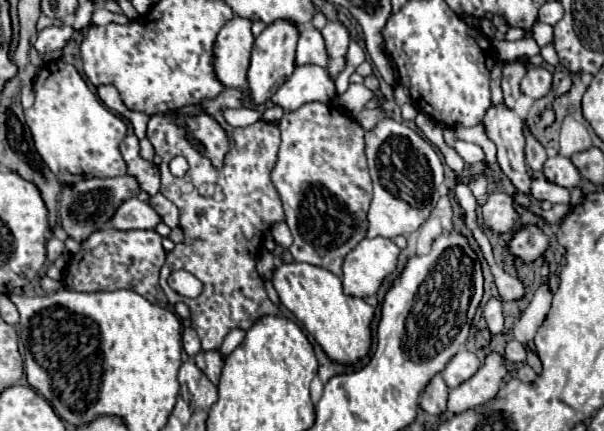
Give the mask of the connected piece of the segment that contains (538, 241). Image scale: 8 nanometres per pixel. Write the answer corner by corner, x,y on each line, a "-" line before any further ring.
533,223
519,225
513,231
511,241
507,243
507,251
523,263
531,263
539,259
541,255
545,255
549,247
551,247
549,237
543,233
539,225
533,225

